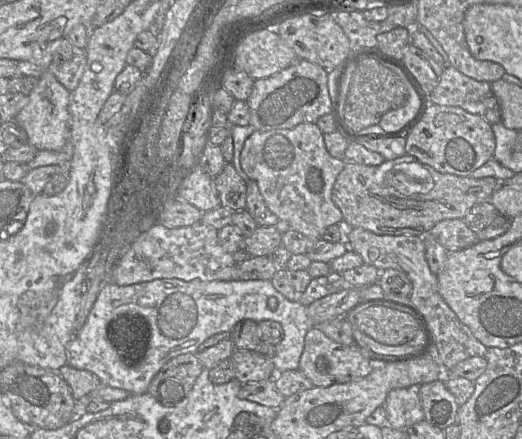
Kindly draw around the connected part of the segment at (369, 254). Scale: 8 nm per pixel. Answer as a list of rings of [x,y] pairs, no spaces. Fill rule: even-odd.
[[[353,227],[347,237],[349,248],[357,252],[364,264],[382,271],[393,268],[403,271],[411,285],[408,303],[420,319],[428,341],[444,373],[456,364],[470,357],[484,357],[487,347],[474,337],[439,293],[437,276],[432,273],[425,257],[425,247],[421,237],[414,235],[378,235],[361,227]]]

